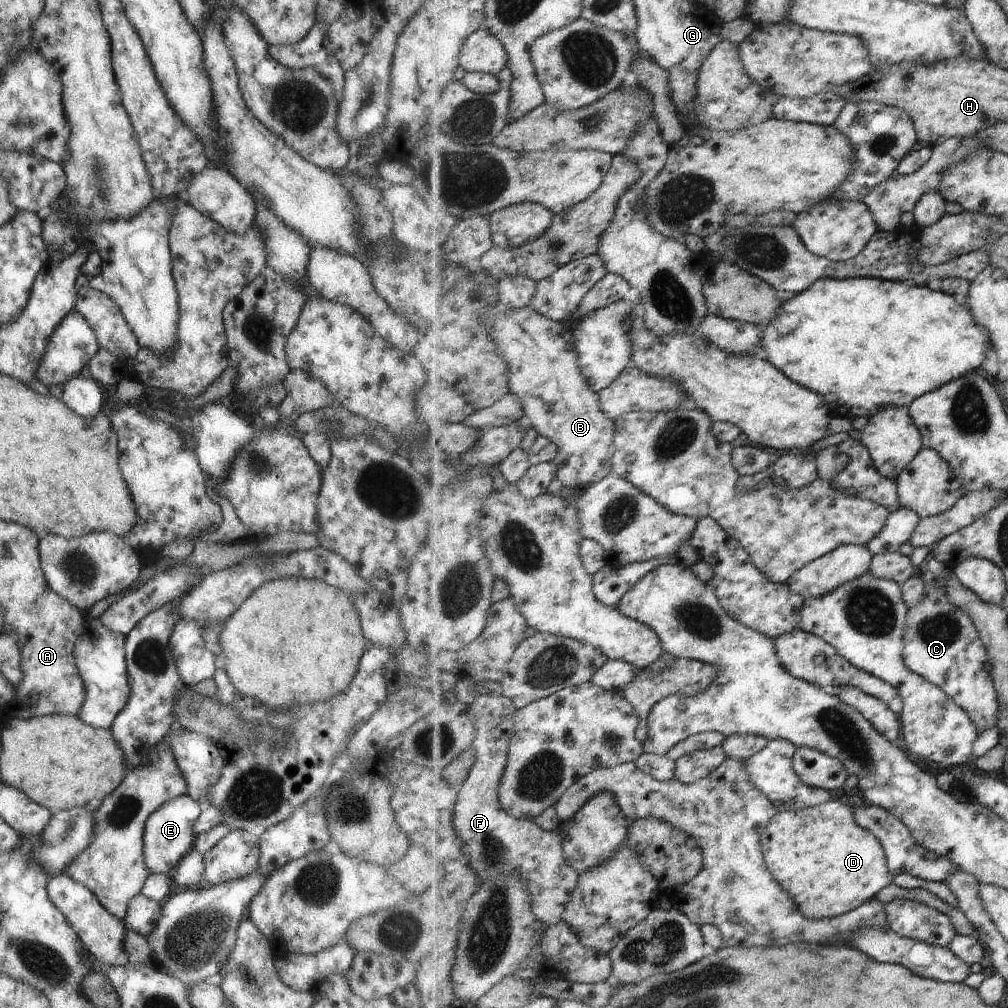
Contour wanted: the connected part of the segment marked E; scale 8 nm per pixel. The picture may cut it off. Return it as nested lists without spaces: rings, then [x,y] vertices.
[[[185,794],[165,801],[149,814],[144,822],[142,853],[145,866],[151,873],[170,875],[179,859],[193,848],[195,836],[192,826],[200,812],[197,801]]]

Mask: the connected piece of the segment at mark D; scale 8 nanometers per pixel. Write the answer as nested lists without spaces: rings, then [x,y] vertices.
[[[839,800],[800,811],[778,811],[763,831],[761,846],[764,859],[774,879],[794,898],[803,916],[809,919],[835,918],[854,911],[876,898],[881,890],[894,882],[888,869],[888,856],[881,841],[860,824],[853,808]]]

